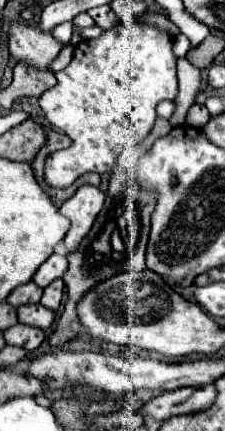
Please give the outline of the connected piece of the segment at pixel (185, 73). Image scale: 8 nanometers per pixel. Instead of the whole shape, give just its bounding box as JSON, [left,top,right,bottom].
[169,58,201,126]

